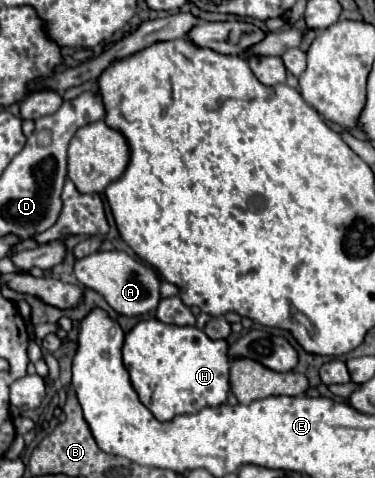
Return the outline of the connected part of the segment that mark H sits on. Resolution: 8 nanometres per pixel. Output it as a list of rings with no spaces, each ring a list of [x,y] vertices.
[[[149,318],[135,324],[125,336],[123,364],[129,370],[139,400],[157,420],[167,422],[177,414],[195,414],[207,406],[227,402],[231,390],[227,348],[229,344],[225,340],[211,340],[195,326],[179,328]]]

